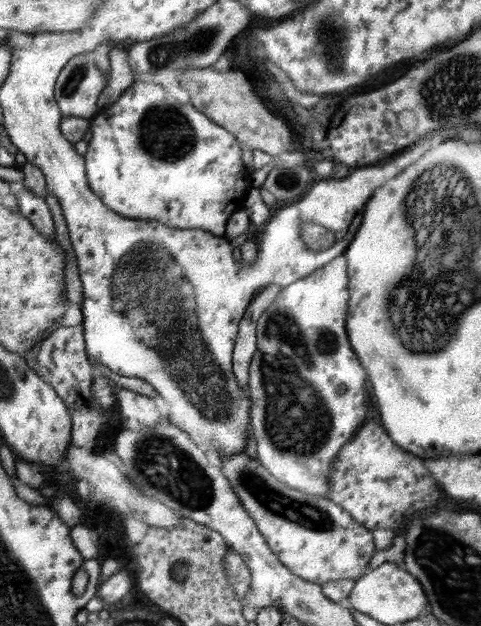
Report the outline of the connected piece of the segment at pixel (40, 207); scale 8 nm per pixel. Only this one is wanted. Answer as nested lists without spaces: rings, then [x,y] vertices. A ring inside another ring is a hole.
[[[24,185],[24,190],[18,194],[17,202],[20,213],[36,227],[36,231],[39,231],[44,237],[55,239],[54,219],[46,200],[36,197],[36,194]]]

